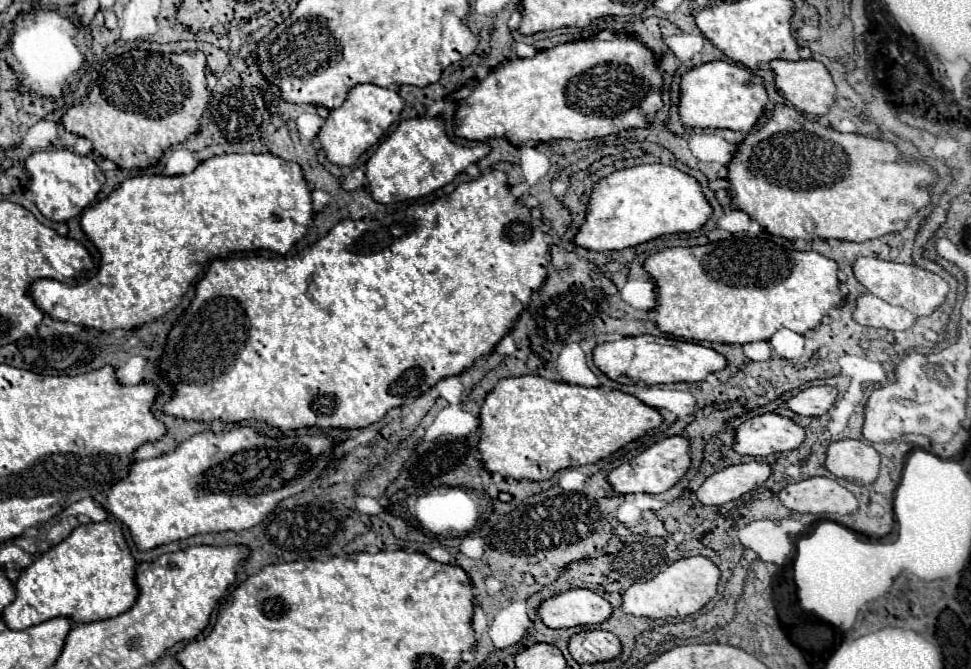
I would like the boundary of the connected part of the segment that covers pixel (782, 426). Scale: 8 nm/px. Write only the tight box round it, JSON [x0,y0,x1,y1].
[733,413,805,457]

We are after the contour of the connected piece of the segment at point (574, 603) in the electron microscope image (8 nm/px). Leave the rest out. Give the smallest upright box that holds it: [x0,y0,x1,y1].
[537,589,611,629]

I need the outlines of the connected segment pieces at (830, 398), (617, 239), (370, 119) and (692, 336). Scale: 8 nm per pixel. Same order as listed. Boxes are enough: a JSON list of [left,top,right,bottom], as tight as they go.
[[787,387,837,417],[573,165,711,251],[317,85,403,167],[643,239,841,343]]

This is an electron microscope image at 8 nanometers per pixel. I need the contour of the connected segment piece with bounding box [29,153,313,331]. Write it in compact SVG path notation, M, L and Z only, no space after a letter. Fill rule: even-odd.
M271 153L211 157L201 161L197 169L187 175L133 177L123 181L103 201L91 205L81 217L83 233L101 255L97 275L79 285L65 285L55 279L37 279L29 287L29 297L45 315L57 321L97 331L137 329L177 307L189 285L209 261L249 251L285 255L305 235L311 221L311 191L307 189L301 167Z

